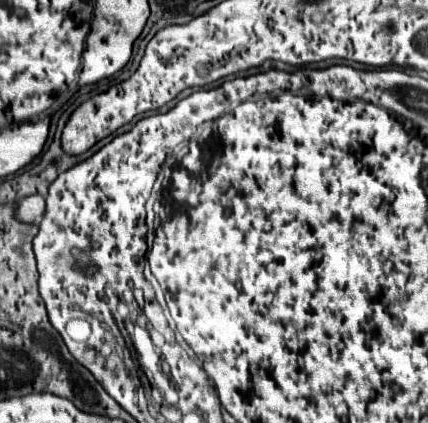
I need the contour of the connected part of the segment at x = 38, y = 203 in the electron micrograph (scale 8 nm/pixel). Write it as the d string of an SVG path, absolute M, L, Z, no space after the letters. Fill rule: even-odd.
M25 197L21 199L21 209L17 209L17 217L23 221L41 221L45 211L45 199L43 197Z

